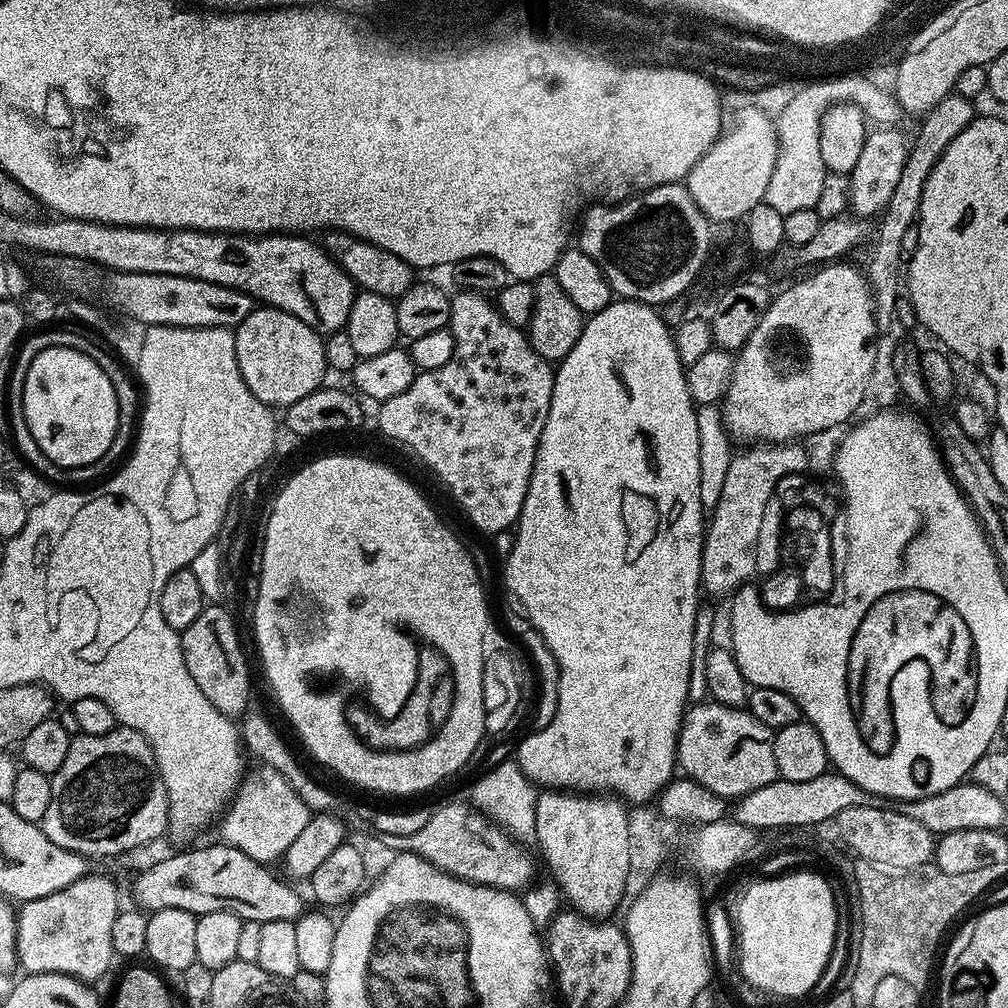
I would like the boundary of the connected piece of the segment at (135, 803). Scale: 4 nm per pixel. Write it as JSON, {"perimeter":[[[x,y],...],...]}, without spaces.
{"perimeter":[[[118,726],[110,734],[72,736],[66,759],[56,772],[51,773],[52,789],[50,806],[46,810],[42,827],[46,838],[68,852],[77,852],[82,857],[120,856],[132,852],[160,835],[168,832],[168,795],[166,786],[156,769],[154,750],[142,734]]]}

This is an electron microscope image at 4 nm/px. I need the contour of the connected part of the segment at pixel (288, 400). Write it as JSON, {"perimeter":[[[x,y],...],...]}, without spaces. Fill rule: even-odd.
{"perimeter":[[[256,306],[234,331],[238,370],[242,370],[246,386],[250,386],[250,394],[254,394],[254,398],[258,398],[263,404],[269,406],[293,404],[298,402],[298,398],[306,398],[306,394],[310,394],[325,383],[324,372],[329,371],[324,353],[325,337],[310,326],[306,326],[302,318],[294,318],[294,314],[286,314],[277,308]]]}

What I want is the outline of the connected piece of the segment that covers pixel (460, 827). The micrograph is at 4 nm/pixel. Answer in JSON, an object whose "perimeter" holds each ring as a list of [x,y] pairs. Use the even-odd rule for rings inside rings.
{"perimeter":[[[456,800],[453,804],[444,804],[435,813],[429,815],[426,826],[414,830],[409,836],[384,836],[382,842],[388,848],[393,848],[393,853],[413,852],[416,856],[422,856],[430,863],[436,864],[444,872],[457,876],[460,880],[468,880],[471,884],[485,884],[491,888],[501,888],[507,892],[519,893],[527,889],[533,883],[532,875],[536,868],[528,857],[528,852],[523,843],[512,839],[500,825],[487,816],[482,815],[471,803]]]}

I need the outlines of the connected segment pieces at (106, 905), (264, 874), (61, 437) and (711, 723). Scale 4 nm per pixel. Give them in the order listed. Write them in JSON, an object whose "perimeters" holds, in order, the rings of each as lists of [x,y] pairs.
{"perimeters":[[[[89,874],[78,882],[66,886],[49,896],[25,900],[19,905],[16,918],[16,959],[19,967],[28,974],[66,974],[75,980],[93,982],[100,980],[108,972],[114,961],[110,930],[114,927],[116,913],[121,911],[120,896],[116,884],[108,876]]],[[[215,842],[205,848],[192,848],[177,856],[168,856],[152,864],[136,880],[132,892],[145,913],[158,910],[186,910],[196,917],[211,912],[234,914],[239,920],[265,924],[290,920],[295,922],[305,911],[306,905],[291,888],[287,879],[279,880],[267,863],[242,854],[242,850],[229,844]]],[[[47,348],[30,362],[24,383],[26,426],[42,454],[59,468],[81,468],[103,460],[118,430],[118,399],[98,362],[73,348]]],[[[693,703],[685,711],[684,721],[680,724],[676,763],[683,775],[725,798],[739,798],[754,790],[762,790],[762,786],[778,779],[773,729],[758,722],[758,718],[754,718],[754,714],[743,707],[707,703]]]]}

